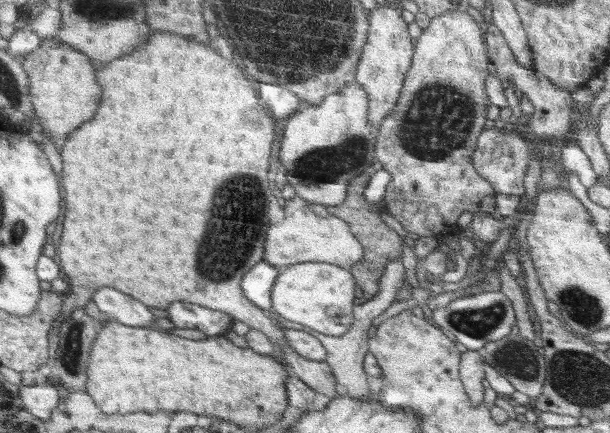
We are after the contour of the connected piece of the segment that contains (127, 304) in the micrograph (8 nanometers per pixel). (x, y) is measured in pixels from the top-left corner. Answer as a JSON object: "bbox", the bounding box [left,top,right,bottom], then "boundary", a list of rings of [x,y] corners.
{"bbox":[94,287,157,327],"boundary":[[[103,287],[95,295],[94,300],[98,303],[101,311],[108,313],[111,317],[115,317],[121,323],[133,327],[145,327],[154,323],[157,318],[151,311],[149,306],[141,303],[139,299],[117,291],[113,287]]]}

